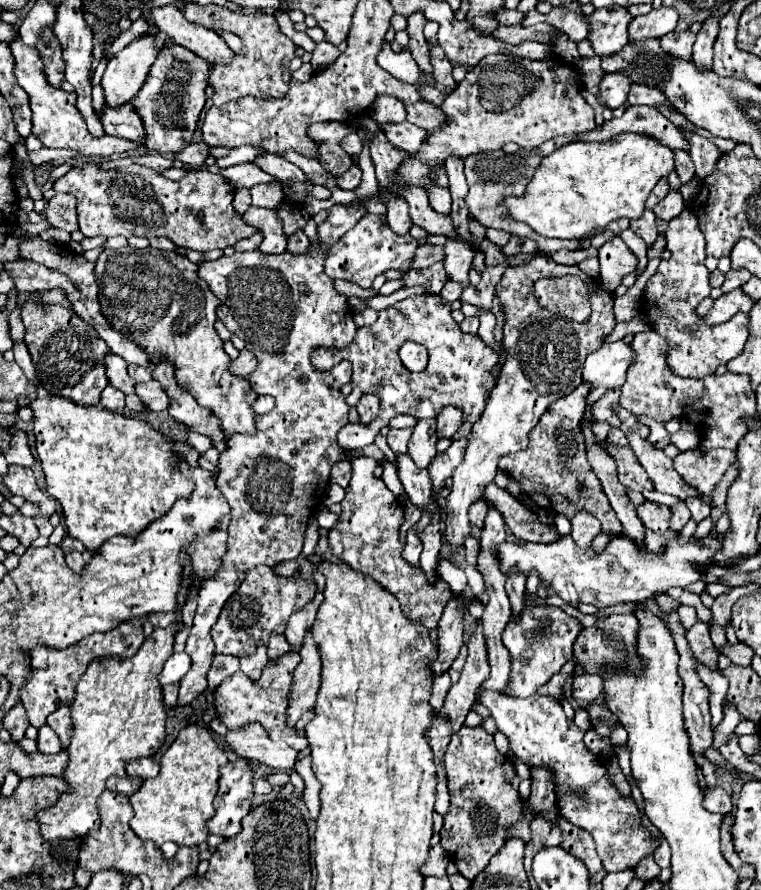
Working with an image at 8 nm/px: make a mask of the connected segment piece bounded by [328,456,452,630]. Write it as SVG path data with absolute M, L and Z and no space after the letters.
M360 456L352 460L354 474L346 490L346 498L340 502L342 514L328 534L330 552L346 560L346 564L350 564L354 570L376 580L380 586L384 586L384 590L392 592L392 596L398 598L402 612L410 620L426 626L428 630L436 630L446 602L452 600L450 588L442 578L430 584L422 568L410 566L400 556L404 546L398 542L398 534L404 522L404 514L402 514L402 508L396 504L396 496L386 488L386 484L380 478L374 476L376 466L378 462L374 458Z

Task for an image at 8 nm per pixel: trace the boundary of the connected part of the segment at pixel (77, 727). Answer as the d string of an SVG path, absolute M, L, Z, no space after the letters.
M176 624L172 628L156 628L132 658L94 660L76 684L76 696L70 706L74 730L66 748L68 764L62 776L68 788L52 808L40 810L36 818L42 838L50 844L52 858L58 864L68 862L62 856L64 840L80 842L90 830L100 826L96 800L106 790L106 780L110 776L126 776L124 766L128 760L154 756L164 744L166 706L162 702L158 674L172 654L174 628Z

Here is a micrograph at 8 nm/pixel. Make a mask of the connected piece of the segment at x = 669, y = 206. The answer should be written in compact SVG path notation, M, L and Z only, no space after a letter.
M670 190L670 194L668 194L660 204L656 204L654 214L656 214L656 218L670 222L670 220L672 220L672 218L676 218L682 210L684 210L682 194L680 194L680 192L672 192L672 190Z

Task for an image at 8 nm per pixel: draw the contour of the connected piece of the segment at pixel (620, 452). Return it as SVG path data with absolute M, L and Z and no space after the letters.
M604 442L602 446L614 460L616 460L616 466L618 466L618 480L630 488L630 490L650 490L650 482L648 480L648 474L644 474L644 468L638 464L632 448L628 446L614 446L612 442Z

